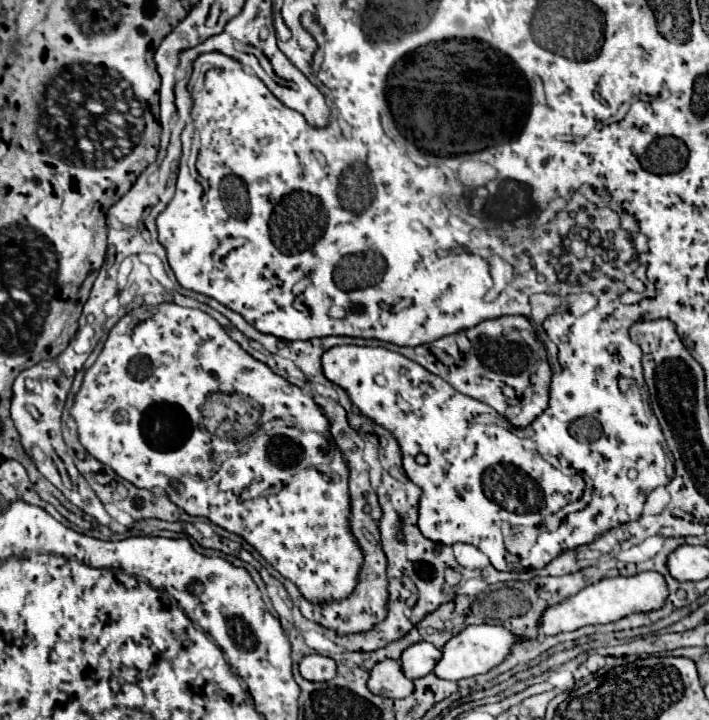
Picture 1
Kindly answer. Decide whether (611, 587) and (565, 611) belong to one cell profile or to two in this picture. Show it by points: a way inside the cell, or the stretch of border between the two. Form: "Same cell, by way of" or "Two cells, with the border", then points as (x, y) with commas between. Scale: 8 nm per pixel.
Same cell, by way of (591, 603)

